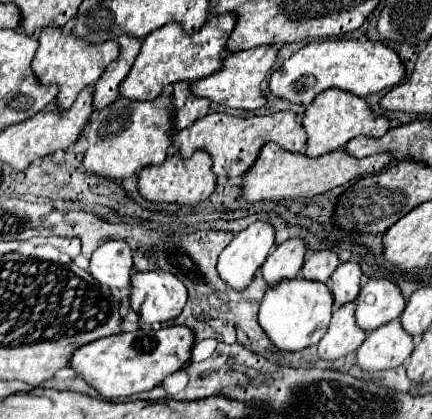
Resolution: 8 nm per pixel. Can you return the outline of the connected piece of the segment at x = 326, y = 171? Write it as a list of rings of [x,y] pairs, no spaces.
[[[266,143],[260,151],[260,157],[256,159],[254,167],[242,177],[244,179],[244,191],[242,197],[250,203],[272,199],[272,201],[284,201],[284,199],[306,199],[320,193],[326,193],[334,187],[346,185],[348,181],[360,179],[364,175],[374,175],[380,169],[384,169],[394,157],[390,153],[370,155],[364,159],[356,159],[342,149],[320,155],[320,157],[304,157],[304,153],[292,153],[282,149],[276,143]]]

